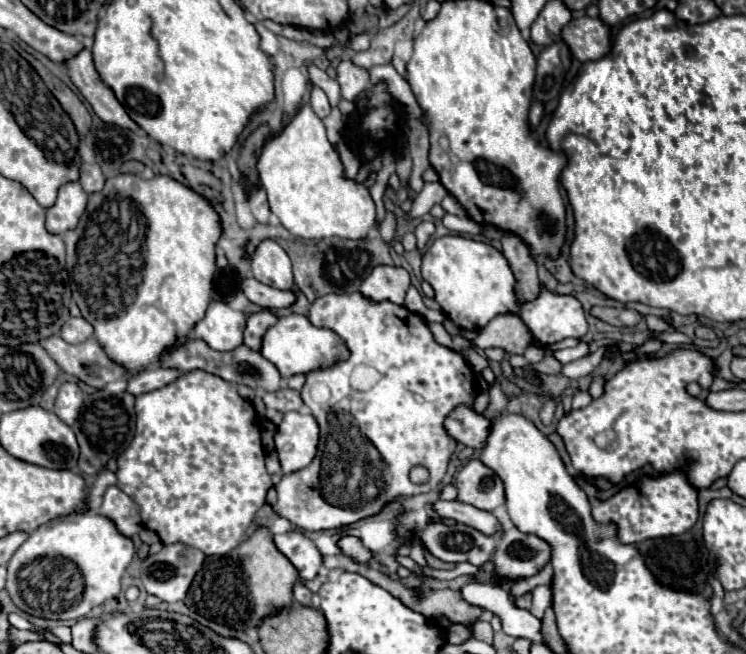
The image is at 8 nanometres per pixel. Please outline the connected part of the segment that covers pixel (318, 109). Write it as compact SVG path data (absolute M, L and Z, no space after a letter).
M313 87L313 91L311 91L311 107L313 107L313 111L315 111L321 119L331 113L329 99L327 99L327 95L325 95L319 87Z

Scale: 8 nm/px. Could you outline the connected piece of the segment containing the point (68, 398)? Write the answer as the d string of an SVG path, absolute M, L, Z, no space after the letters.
M61 383L53 413L67 425L73 425L83 403L83 391L77 383Z

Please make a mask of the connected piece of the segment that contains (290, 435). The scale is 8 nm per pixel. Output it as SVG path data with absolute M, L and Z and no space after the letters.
M289 411L275 433L275 447L283 473L293 473L307 467L317 451L319 425L313 415Z

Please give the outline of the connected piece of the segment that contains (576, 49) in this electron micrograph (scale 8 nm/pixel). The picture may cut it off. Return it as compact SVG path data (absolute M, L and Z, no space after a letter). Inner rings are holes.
M577 17L571 19L563 31L563 41L569 45L571 55L579 61L601 59L601 55L609 55L611 47L611 27L603 23L599 17Z

